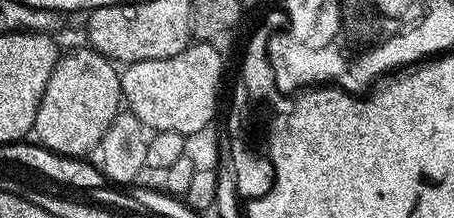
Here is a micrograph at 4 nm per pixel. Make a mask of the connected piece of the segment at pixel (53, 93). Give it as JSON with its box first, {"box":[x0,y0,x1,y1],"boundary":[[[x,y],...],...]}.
{"box":[35,49,123,158],"boundary":[[[82,49],[71,50],[68,54],[66,51],[60,57],[49,76],[49,84],[45,84],[45,96],[41,96],[41,104],[35,117],[35,129],[40,136],[39,145],[53,153],[71,158],[83,158],[98,147],[101,136],[105,136],[109,124],[113,124],[113,120],[121,113],[123,97],[123,83],[116,63],[101,56],[96,50]]]}

